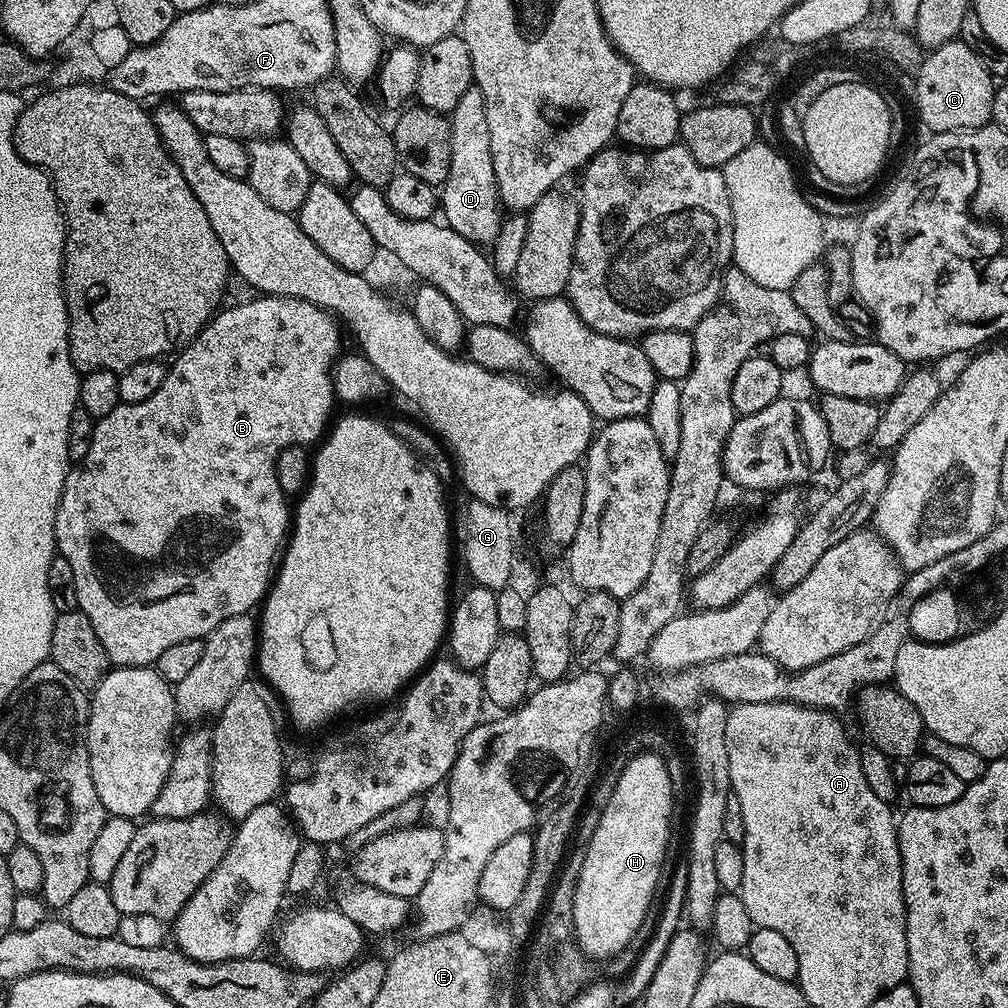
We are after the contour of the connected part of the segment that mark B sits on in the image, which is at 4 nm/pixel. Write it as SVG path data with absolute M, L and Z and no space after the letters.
M263 294L255 298L257 300L248 300L233 308L221 307L204 328L183 345L184 353L170 364L162 386L158 386L146 402L119 404L110 410L110 414L99 417L94 423L86 458L68 469L62 498L56 507L56 551L70 562L70 570L74 570L77 609L90 618L90 626L94 626L94 634L98 634L98 642L102 642L102 650L106 650L109 661L121 668L155 665L158 654L163 654L170 646L187 640L204 640L222 622L226 622L226 618L249 614L256 603L257 607L265 599L274 580L274 565L290 532L290 500L282 486L278 486L276 459L282 450L295 444L315 445L325 435L333 419L332 404L335 405L337 399L332 388L332 370L342 355L341 325L337 317L302 298Z

